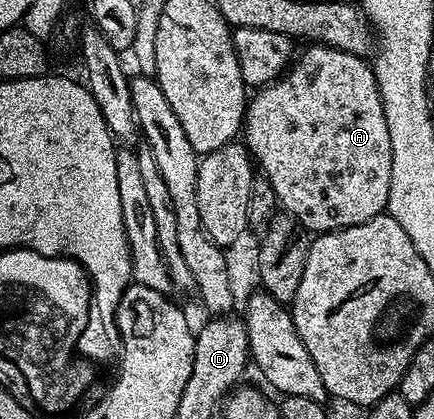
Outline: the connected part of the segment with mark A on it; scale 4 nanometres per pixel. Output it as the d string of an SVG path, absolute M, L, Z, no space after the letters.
M321 52L325 54L305 54L296 59L295 65L284 76L278 77L276 82L258 89L252 95L251 101L245 107L245 121L243 123L243 142L256 165L267 174L271 188L274 189L278 203L284 213L293 219L298 227L306 226L317 234L325 234L329 230L351 228L355 224L363 224L375 216L386 213L391 190L391 138L387 132L387 120L383 116L383 102L377 88L377 81L372 67L354 52Z

